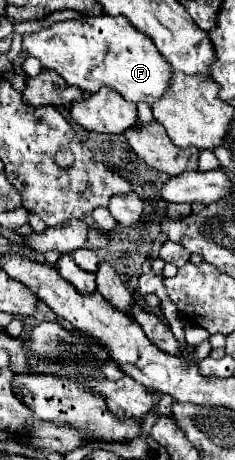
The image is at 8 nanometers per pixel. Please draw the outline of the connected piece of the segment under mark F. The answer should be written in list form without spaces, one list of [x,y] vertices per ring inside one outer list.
[[[88,16],[82,20],[66,20],[66,22],[58,22],[54,26],[48,26],[44,30],[40,30],[38,34],[32,36],[24,36],[22,40],[22,50],[26,50],[30,56],[36,56],[42,62],[42,68],[46,70],[56,70],[66,84],[70,86],[78,86],[84,92],[96,92],[102,86],[114,88],[116,92],[120,92],[126,100],[132,102],[146,102],[146,104],[154,104],[158,102],[160,96],[164,96],[166,88],[170,88],[170,80],[172,80],[172,68],[166,62],[166,58],[160,56],[160,52],[154,48],[154,42],[138,32],[124,16]]]

